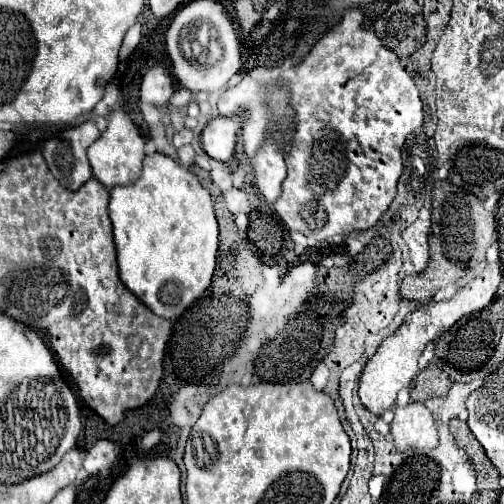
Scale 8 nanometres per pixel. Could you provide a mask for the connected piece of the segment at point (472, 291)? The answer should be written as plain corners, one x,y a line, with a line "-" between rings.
477,276
473,282
463,286
451,300
447,300
447,302
429,302
429,304
423,304
421,308
417,308
415,312
411,312
405,318
403,326
397,330
397,334
387,338
383,342
383,346
377,348
377,352
365,364
365,370
363,370
361,382
359,382
359,398
363,402
363,406
367,410
371,410
375,416
381,416
385,410
393,408
395,400
397,400
397,392
401,388
409,386
411,380
417,376
417,372
419,372
417,360
423,354
425,344
437,340
461,316
483,310
485,306
489,306
489,302
493,300
493,296
497,292
497,286
499,286
499,280
483,280
481,276

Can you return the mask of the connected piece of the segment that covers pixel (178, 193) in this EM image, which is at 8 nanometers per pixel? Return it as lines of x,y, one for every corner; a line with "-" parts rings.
155,152
143,162
143,172
131,186
111,190
109,216
115,232
117,264
121,282
157,316
175,322
211,284
217,262
219,227
209,192
199,184
193,172
179,166
169,156

